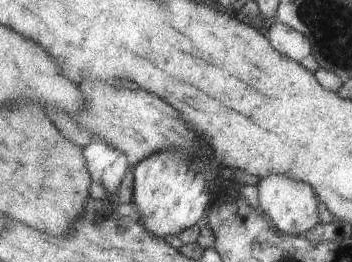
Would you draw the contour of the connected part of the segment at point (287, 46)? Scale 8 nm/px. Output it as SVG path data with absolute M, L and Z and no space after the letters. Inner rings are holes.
M278 21L269 28L266 36L272 36L272 44L276 44L278 52L284 52L284 56L292 56L292 60L300 60L300 64L304 64L304 68L310 68L312 72L321 67L315 57L314 45L307 36Z

